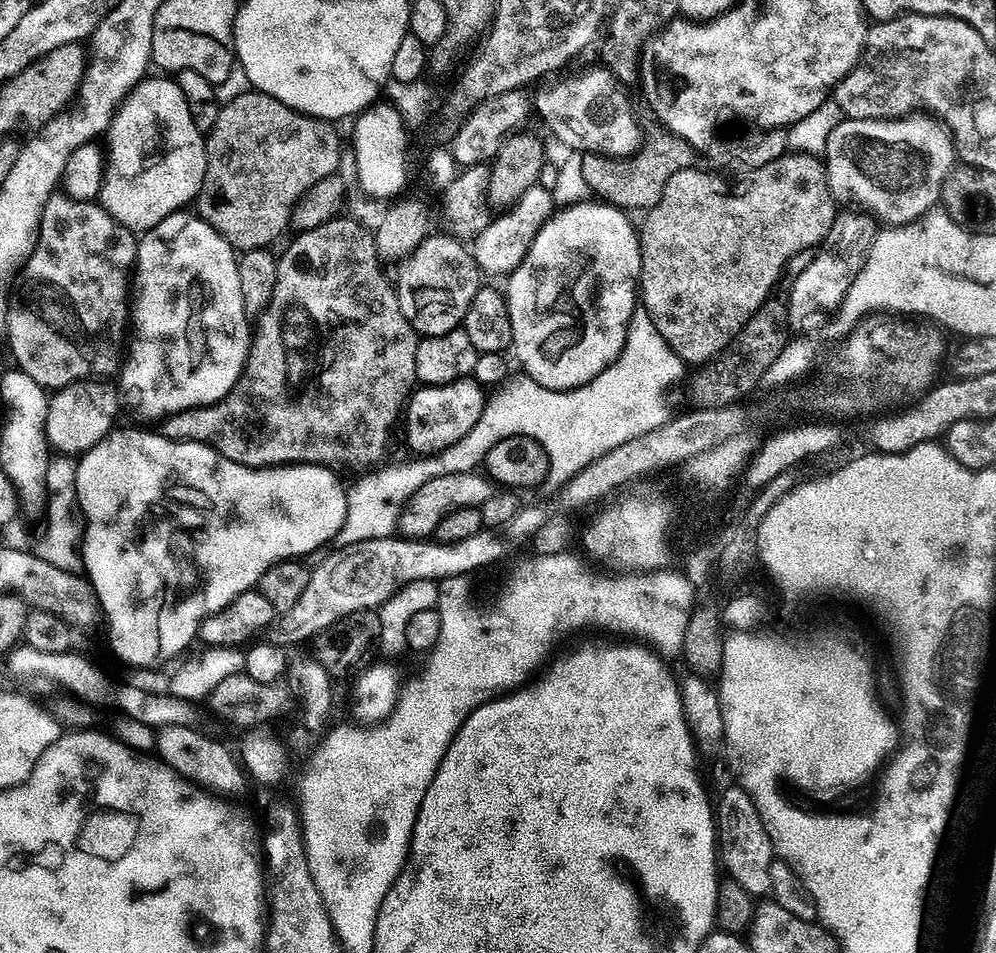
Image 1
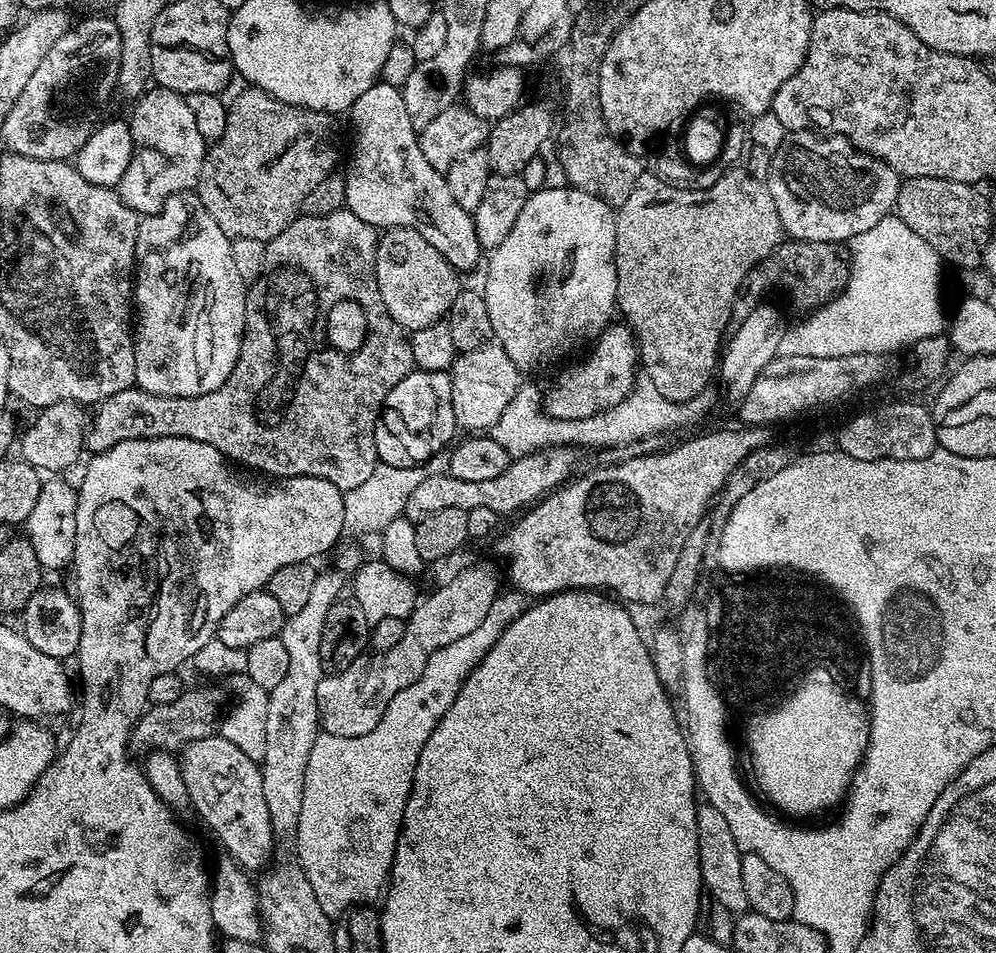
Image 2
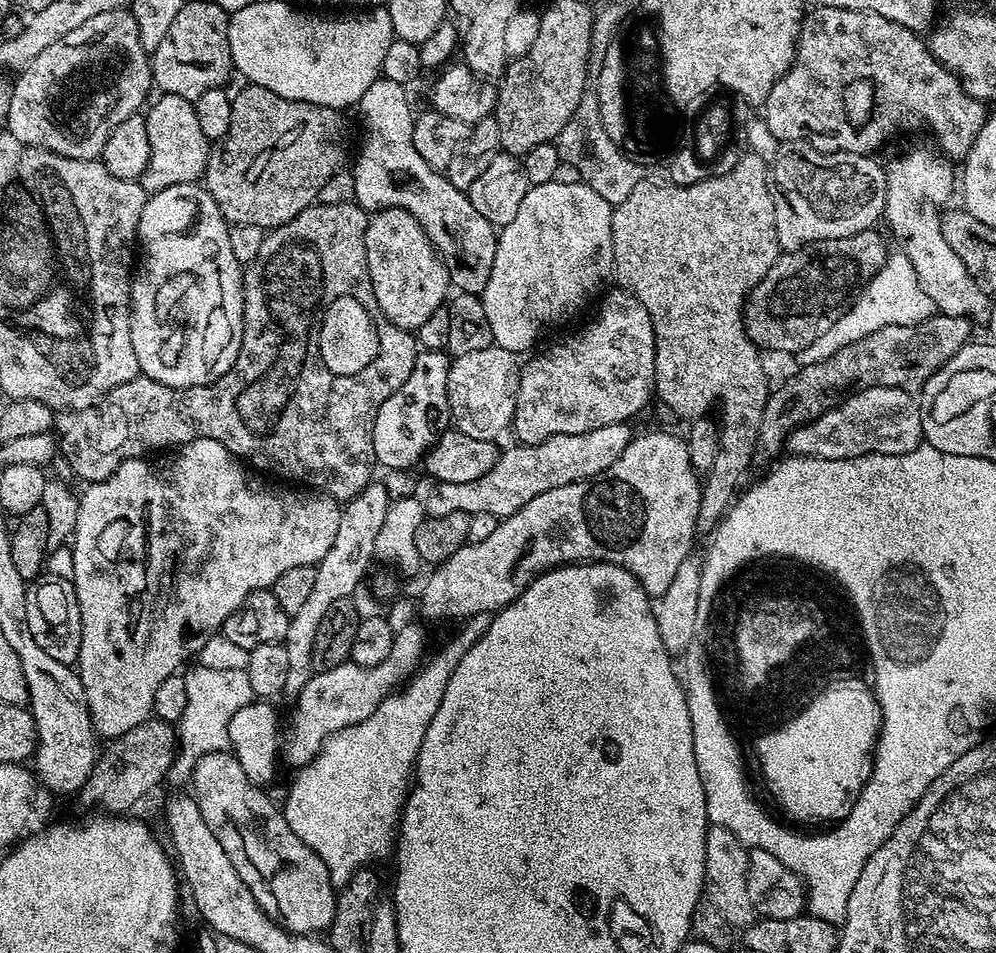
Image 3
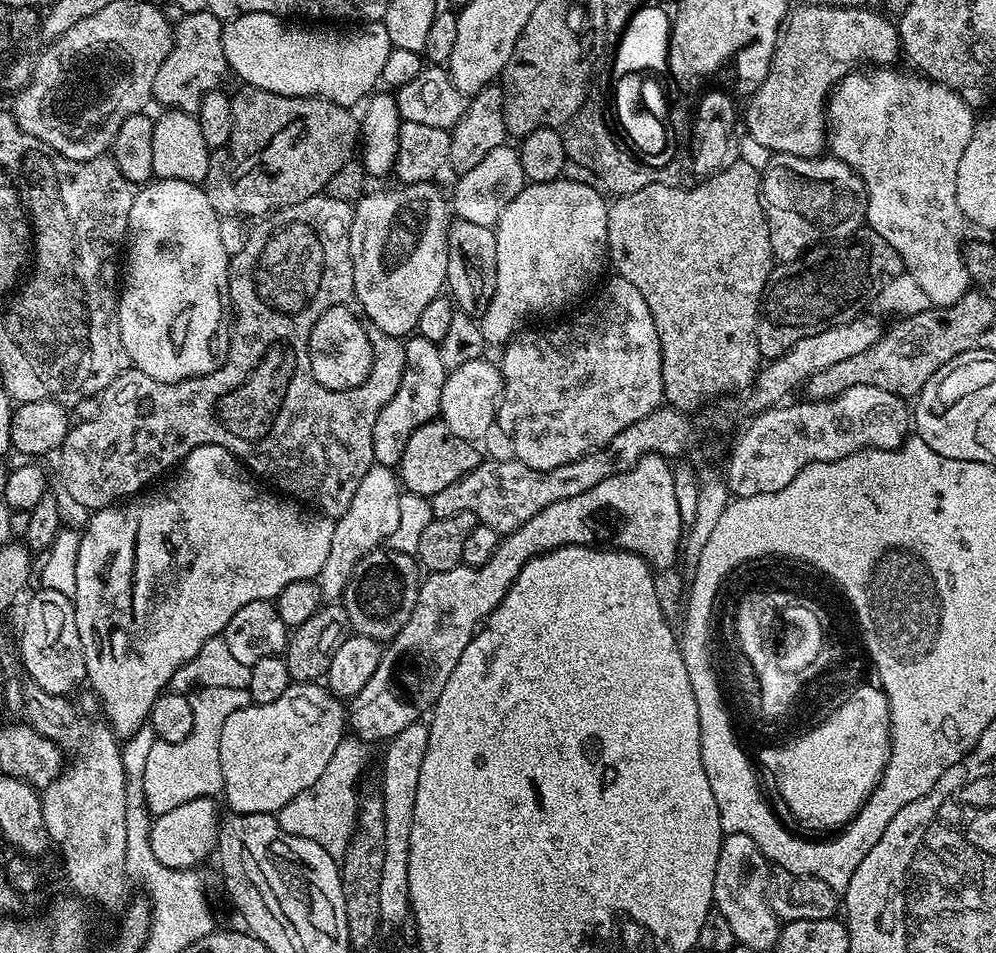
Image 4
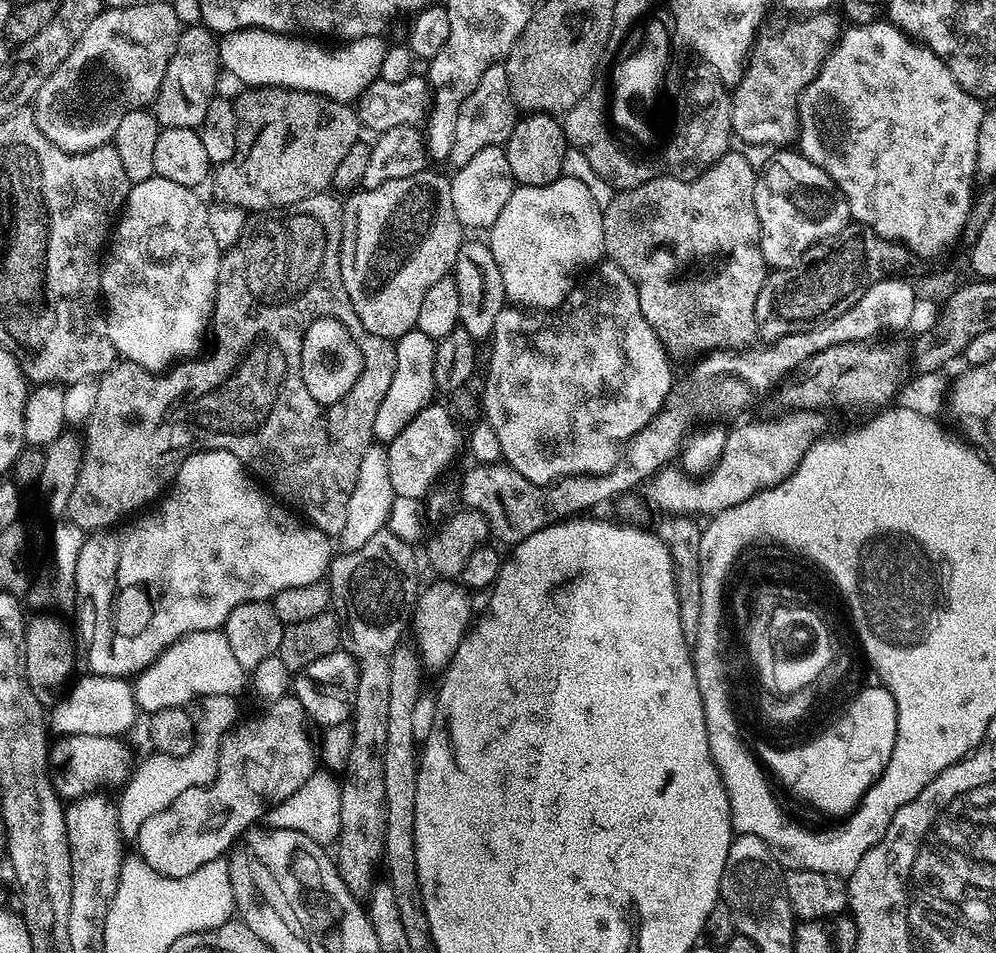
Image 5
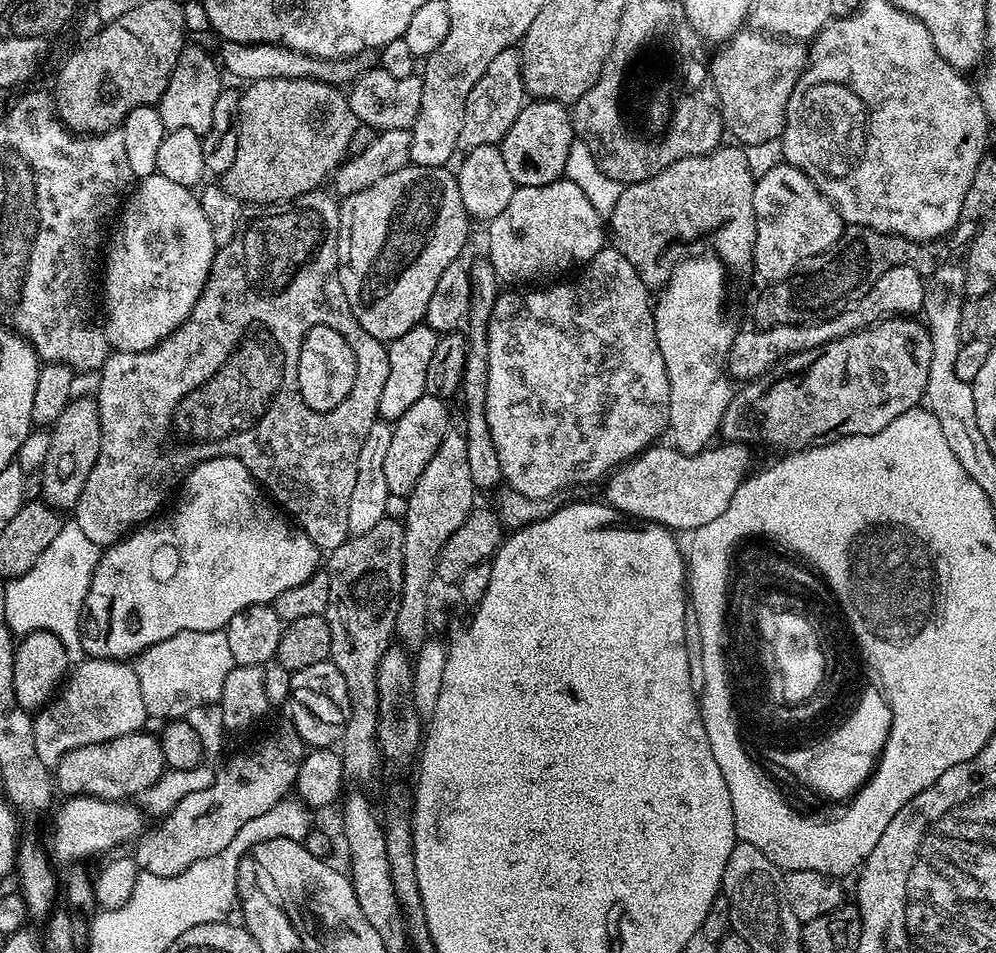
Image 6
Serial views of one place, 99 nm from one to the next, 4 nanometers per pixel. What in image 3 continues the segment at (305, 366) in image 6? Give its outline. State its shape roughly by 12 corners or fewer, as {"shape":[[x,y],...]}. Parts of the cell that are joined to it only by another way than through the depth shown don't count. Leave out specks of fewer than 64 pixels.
{"shape":[[361,300],[324,305],[315,333],[325,373],[357,376],[378,352]]}

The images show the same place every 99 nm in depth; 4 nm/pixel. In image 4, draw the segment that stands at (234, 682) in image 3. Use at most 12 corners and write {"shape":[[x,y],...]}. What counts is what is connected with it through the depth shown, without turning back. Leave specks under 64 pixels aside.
{"shape":[[247,688],[190,696],[184,741],[157,739],[144,767],[153,817],[223,793],[226,718],[253,703]]}

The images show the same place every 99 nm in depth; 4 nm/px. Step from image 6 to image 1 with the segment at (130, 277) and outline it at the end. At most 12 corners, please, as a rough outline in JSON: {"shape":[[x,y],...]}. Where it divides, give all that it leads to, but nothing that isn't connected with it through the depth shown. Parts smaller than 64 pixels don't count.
{"shape":[[188,210],[139,237],[118,392],[215,404],[248,358],[232,245]]}

